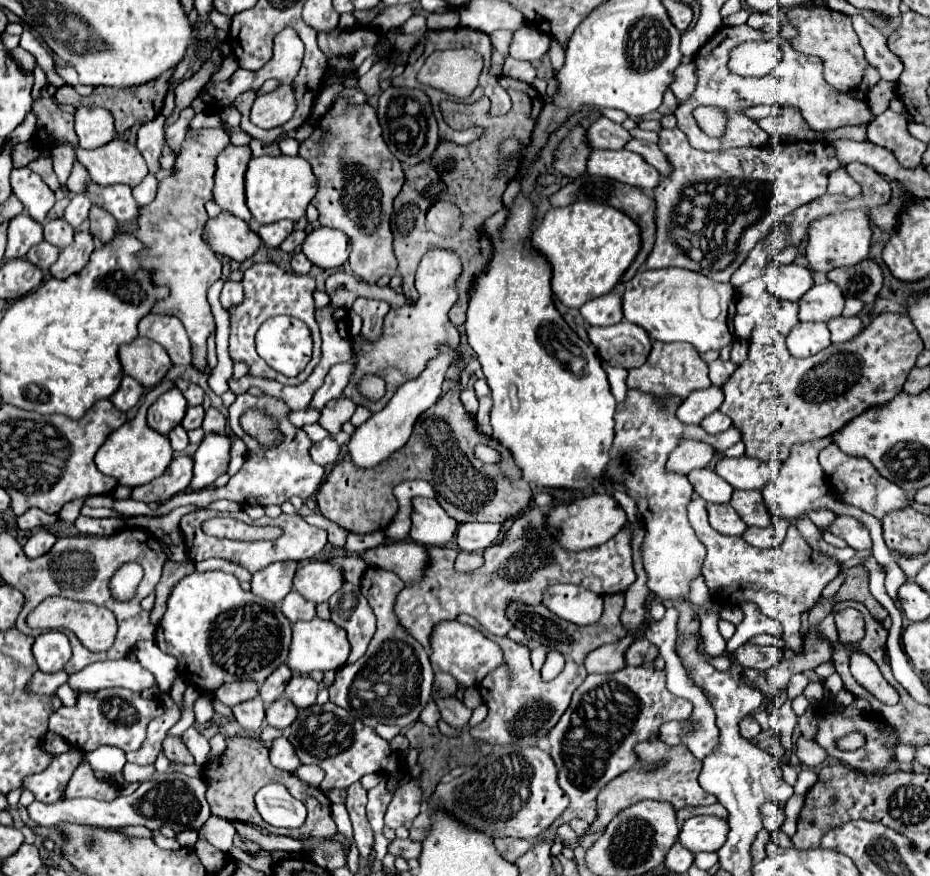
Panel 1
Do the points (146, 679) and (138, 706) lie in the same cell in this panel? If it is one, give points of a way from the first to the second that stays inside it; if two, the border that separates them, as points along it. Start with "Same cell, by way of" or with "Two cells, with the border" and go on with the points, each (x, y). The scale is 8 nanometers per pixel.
Two cells, with the border (78, 695), (82, 693), (94, 694), (95, 692), (99, 692), (99, 690), (111, 689), (116, 687), (128, 688), (133, 692), (142, 693)

